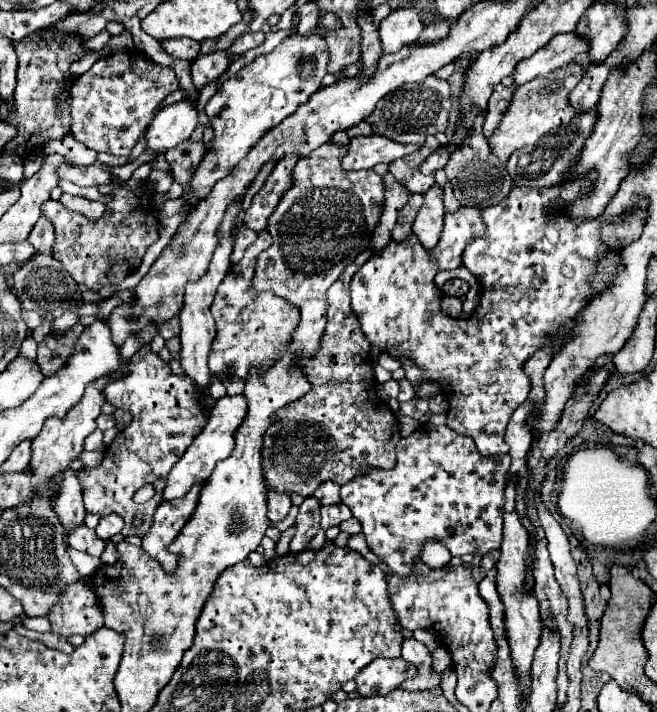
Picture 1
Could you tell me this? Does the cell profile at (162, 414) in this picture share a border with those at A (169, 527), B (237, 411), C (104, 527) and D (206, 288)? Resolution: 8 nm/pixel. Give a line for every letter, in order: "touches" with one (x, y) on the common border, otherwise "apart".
A: touches (152, 519)
B: touches (182, 455)
C: touches (117, 515)
D: touches (194, 383)

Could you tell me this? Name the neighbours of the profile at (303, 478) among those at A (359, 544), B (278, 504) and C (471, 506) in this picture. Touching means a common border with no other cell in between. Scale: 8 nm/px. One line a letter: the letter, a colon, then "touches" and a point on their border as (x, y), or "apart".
A: apart
B: touches (279, 492)
C: touches (377, 467)

